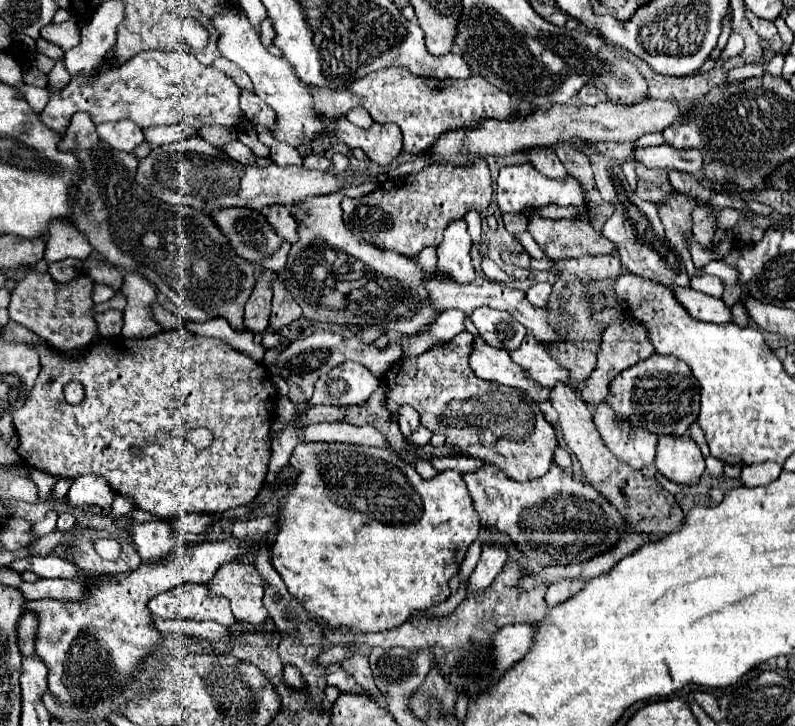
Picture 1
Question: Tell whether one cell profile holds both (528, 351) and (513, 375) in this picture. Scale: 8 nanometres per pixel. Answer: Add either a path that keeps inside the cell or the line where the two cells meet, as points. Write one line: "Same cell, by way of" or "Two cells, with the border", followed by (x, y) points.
Two cells, with the border (508, 351), (509, 356), (519, 366), (521, 366), (521, 368), (527, 373), (527, 376), (530, 377), (530, 379), (533, 379), (539, 386), (550, 389)

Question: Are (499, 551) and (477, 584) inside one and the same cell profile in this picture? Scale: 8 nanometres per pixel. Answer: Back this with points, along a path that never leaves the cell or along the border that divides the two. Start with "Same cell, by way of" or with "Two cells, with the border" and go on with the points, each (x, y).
Same cell, by way of (482, 579)

